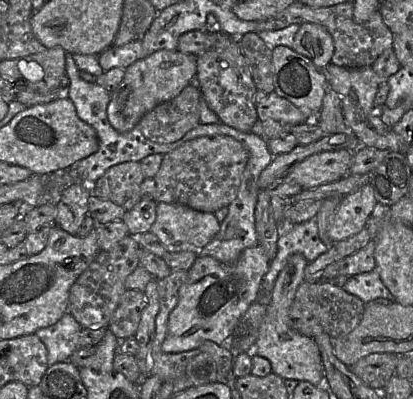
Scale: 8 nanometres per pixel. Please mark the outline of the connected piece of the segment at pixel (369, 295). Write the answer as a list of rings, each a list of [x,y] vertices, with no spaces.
[[[377,266],[371,272],[349,277],[342,289],[357,296],[365,304],[372,302],[377,298],[395,301],[394,296],[383,284]]]

